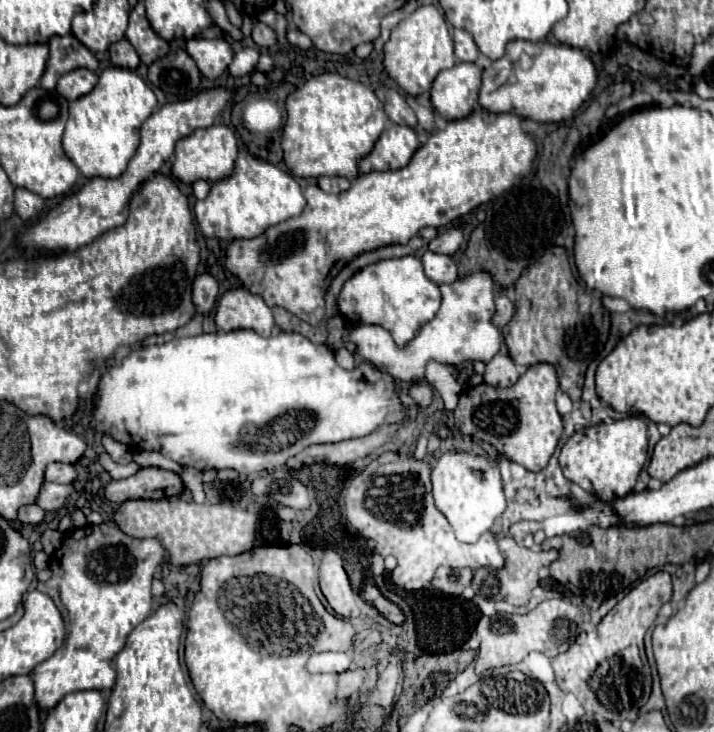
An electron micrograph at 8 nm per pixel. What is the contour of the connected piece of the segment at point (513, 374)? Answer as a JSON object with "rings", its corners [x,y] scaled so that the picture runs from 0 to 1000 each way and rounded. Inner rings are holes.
{"rings":[[[696,484],[690,492],[682,495],[676,508],[676,522],[693,530],[710,530],[713,525],[721,525],[727,516],[724,500],[710,484]]]}

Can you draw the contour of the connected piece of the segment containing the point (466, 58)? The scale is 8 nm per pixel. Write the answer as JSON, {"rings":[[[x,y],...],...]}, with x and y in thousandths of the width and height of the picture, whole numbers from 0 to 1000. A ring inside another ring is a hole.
{"rings":[[[637,41],[634,44],[634,57],[637,57],[637,77],[640,77],[643,85],[665,85],[668,82],[671,68],[668,68],[657,44]]]}

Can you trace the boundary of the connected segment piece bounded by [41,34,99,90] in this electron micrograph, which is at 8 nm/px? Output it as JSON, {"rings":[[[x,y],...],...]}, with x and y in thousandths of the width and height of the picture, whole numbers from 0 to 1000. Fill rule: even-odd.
{"rings":[[[94,46],[94,49],[74,49],[66,57],[69,66],[69,82],[66,82],[66,93],[57,104],[57,117],[77,123],[77,115],[83,109],[83,104],[108,96],[108,93],[125,93],[133,96],[136,93],[136,79],[130,77],[130,71],[125,71],[105,49]]]}

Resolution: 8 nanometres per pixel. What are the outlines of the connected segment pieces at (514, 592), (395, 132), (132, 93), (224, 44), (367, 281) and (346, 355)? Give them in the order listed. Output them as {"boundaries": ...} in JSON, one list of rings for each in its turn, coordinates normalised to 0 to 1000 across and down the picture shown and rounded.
{"boundaries":[[[[716,734],[697,736],[696,743],[699,754],[704,757],[704,776],[686,777],[696,779],[693,784],[699,790],[699,809],[704,820],[732,828],[744,817],[744,806],[755,798],[755,770],[777,766],[783,757],[777,750],[748,757],[727,746]]],[[[545,169],[531,191],[525,194],[522,205],[503,219],[503,235],[522,235],[522,232],[556,232],[573,224],[578,208],[587,202],[584,183],[573,172]]],[[[150,93],[139,104],[130,126],[97,142],[97,164],[88,183],[94,216],[122,243],[164,243],[178,230],[181,216],[195,199],[195,175],[220,145],[214,123],[178,93]]],[[[268,52],[262,55],[262,71],[276,85],[282,101],[293,109],[307,107],[326,82],[326,68],[315,52],[298,52],[298,55]]],[[[581,350],[545,352],[511,363],[483,385],[473,406],[475,426],[486,434],[489,444],[531,443],[548,454],[556,470],[570,470],[578,464],[587,448],[612,429],[615,415],[615,391],[595,377],[590,355]]],[[[486,475],[469,478],[469,492],[472,492],[478,500],[483,500],[483,503],[494,503],[494,500],[497,500],[497,489],[494,489],[494,484],[492,484]]]]}

